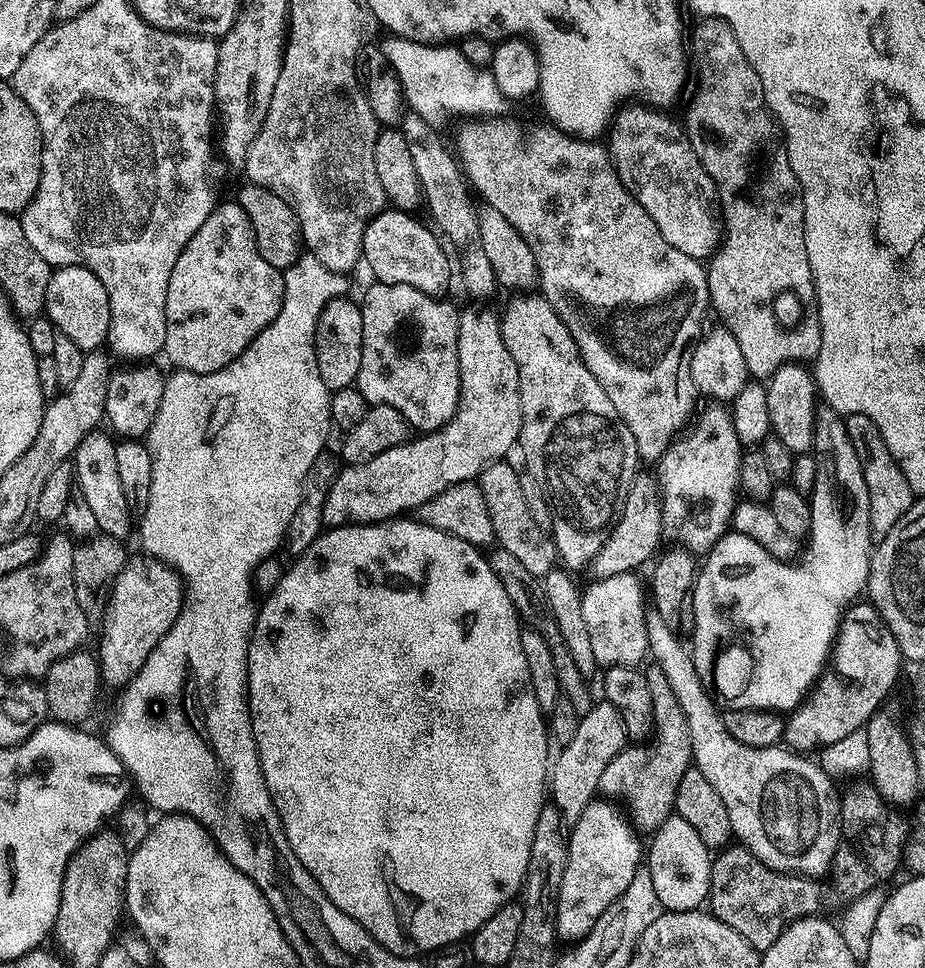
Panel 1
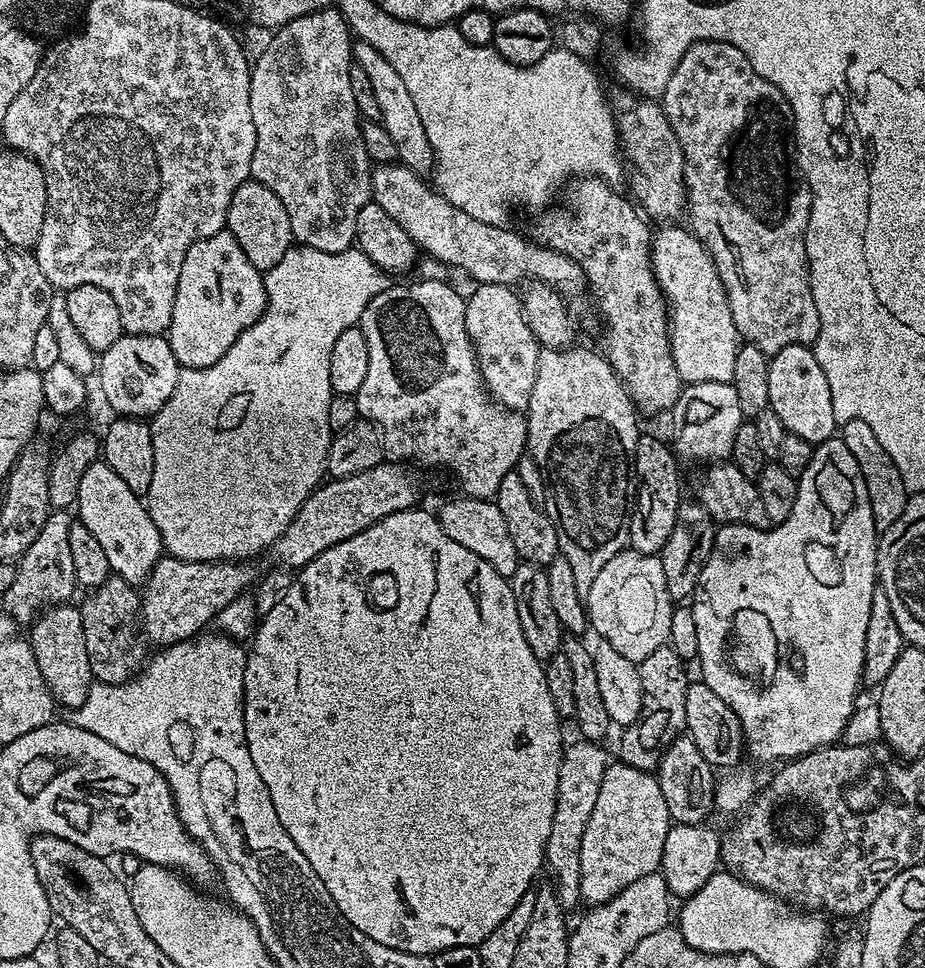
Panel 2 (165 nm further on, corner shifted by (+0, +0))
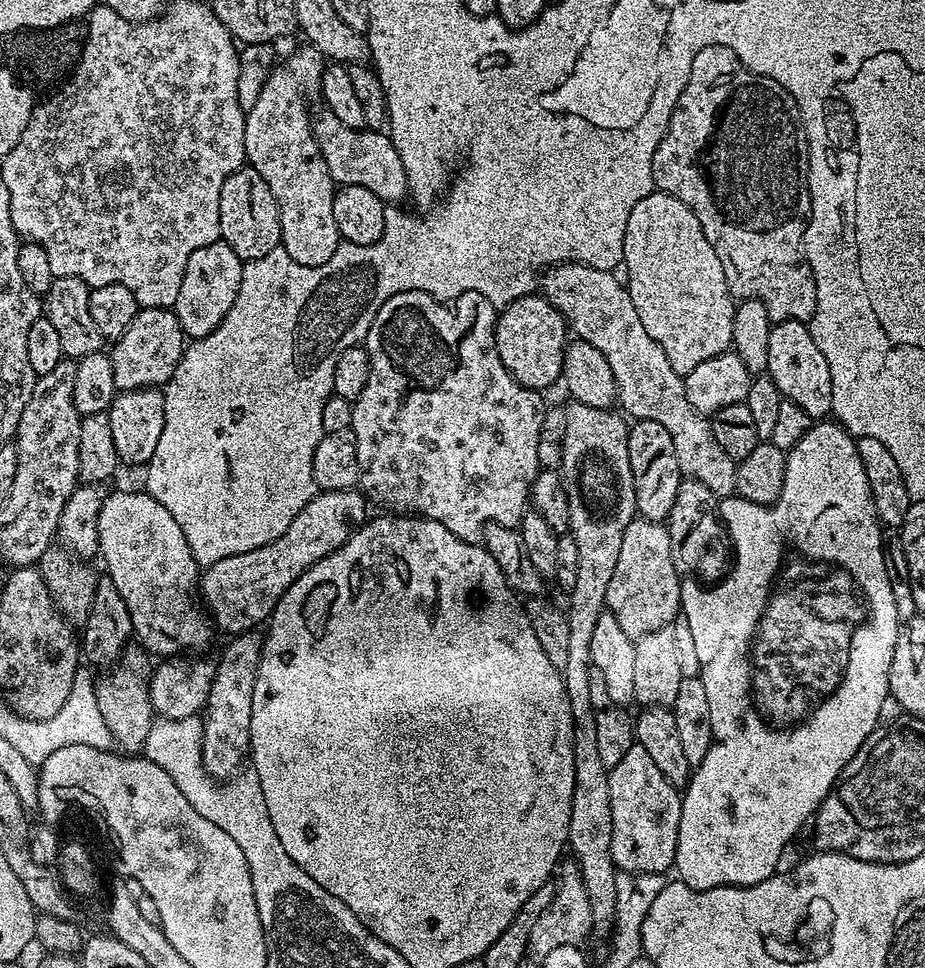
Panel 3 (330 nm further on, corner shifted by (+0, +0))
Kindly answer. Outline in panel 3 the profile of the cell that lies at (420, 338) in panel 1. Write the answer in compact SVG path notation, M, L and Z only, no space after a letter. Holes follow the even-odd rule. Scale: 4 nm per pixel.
M403 292L386 298L382 306L375 309L374 330L366 337L368 356L372 359L370 378L366 382L366 390L362 390L362 394L352 405L350 435L356 443L358 454L359 491L363 492L371 503L373 500L380 510L387 510L392 514L423 516L425 520L437 520L442 522L442 526L446 526L446 530L450 530L450 534L473 542L481 539L484 529L489 524L501 524L507 528L516 528L519 525L530 498L532 479L542 468L537 450L542 419L541 393L534 388L523 388L508 373L506 366L502 366L496 349L497 315L497 305L482 298L482 294L477 292L467 292L451 302L436 300L425 292Z

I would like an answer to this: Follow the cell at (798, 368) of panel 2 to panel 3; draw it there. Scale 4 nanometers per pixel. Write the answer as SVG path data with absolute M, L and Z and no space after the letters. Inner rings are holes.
M777 320L770 330L770 358L768 359L767 376L778 386L781 397L802 406L806 414L814 422L823 421L832 416L832 387L830 386L830 366L826 366L826 358L822 350L814 346L812 329L802 320Z

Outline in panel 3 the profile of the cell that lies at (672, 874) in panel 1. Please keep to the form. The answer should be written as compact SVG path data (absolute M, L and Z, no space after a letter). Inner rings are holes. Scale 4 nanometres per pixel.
M816 422L792 447L792 451L787 453L787 458L784 489L779 500L775 500L771 506L755 504L735 494L719 501L718 515L734 545L734 560L736 556L732 573L713 588L703 588L702 585L695 584L692 581L695 579L692 578L685 579L680 586L682 620L688 623L688 636L692 639L692 648L700 663L698 675L702 686L706 686L712 731L710 750L706 750L706 758L702 758L702 762L691 773L680 802L674 872L683 884L693 888L695 892L705 892L718 886L754 886L776 875L788 843L799 834L804 820L811 821L821 802L833 795L850 758L854 758L862 742L866 742L868 735L880 724L881 703L889 694L890 662L894 662L894 646L898 642L902 621L898 606L894 606L892 578L884 561L882 525L876 519L870 482L866 482L866 470L862 470L862 458L858 458L856 440L841 424Z

